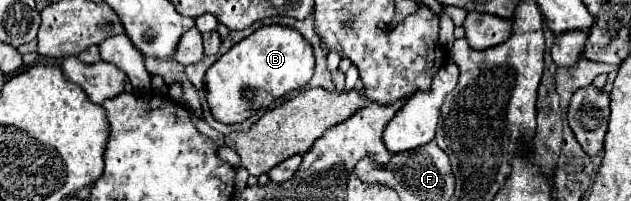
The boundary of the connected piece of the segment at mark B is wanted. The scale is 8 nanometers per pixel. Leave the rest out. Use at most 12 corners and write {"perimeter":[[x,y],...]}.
{"perimeter":[[260,27],[204,75],[210,111],[242,123],[304,87],[312,47]]}

